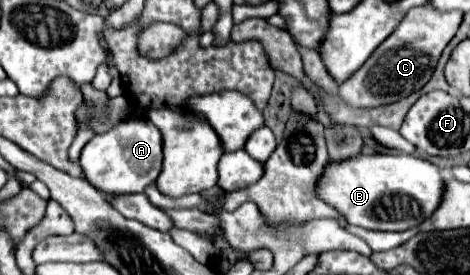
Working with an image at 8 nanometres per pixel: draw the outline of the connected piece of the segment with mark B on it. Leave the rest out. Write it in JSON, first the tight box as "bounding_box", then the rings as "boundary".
{"bounding_box":[316,155,444,231],"boundary":[[[364,155],[328,161],[316,181],[316,197],[334,207],[350,225],[370,231],[406,231],[418,227],[440,205],[444,177],[436,165],[414,155]]]}

